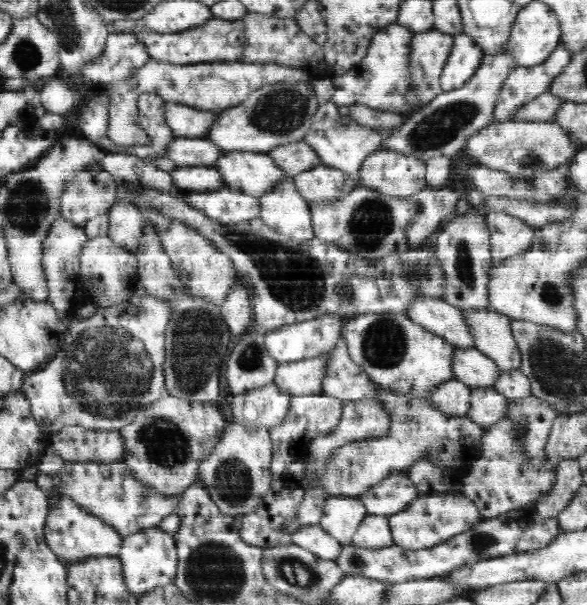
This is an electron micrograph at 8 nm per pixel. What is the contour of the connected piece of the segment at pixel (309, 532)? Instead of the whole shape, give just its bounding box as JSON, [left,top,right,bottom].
[288,523,343,560]

